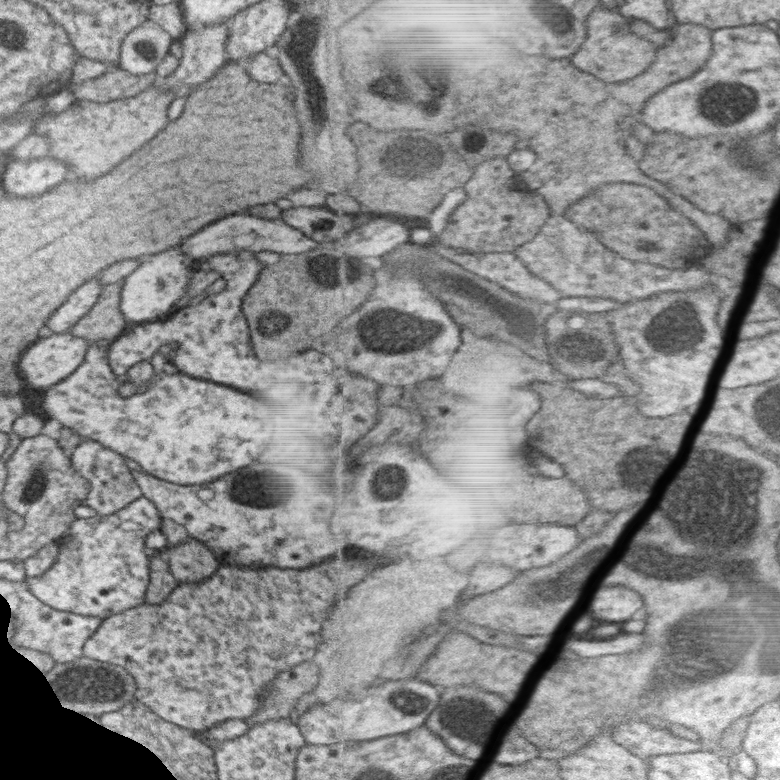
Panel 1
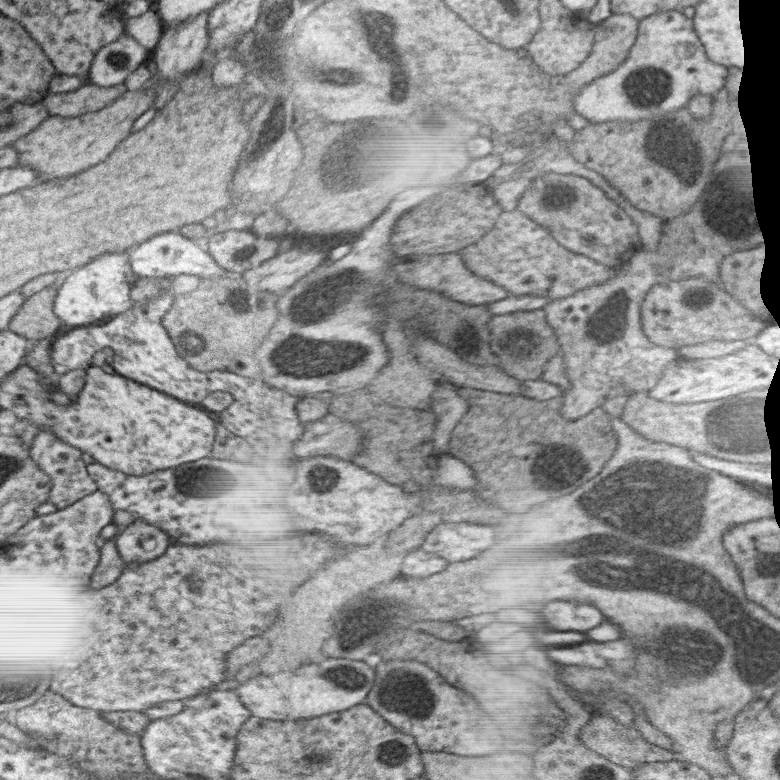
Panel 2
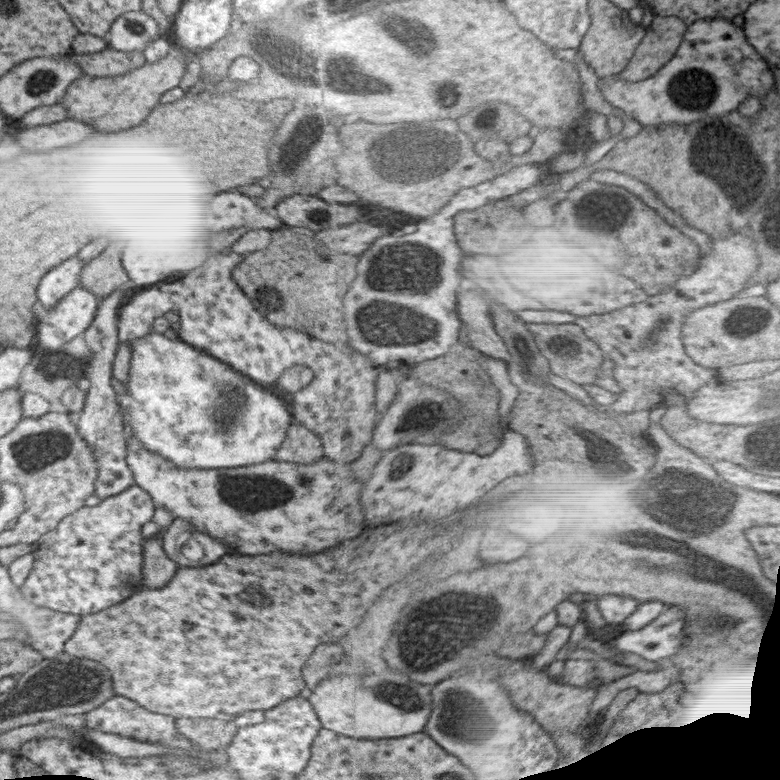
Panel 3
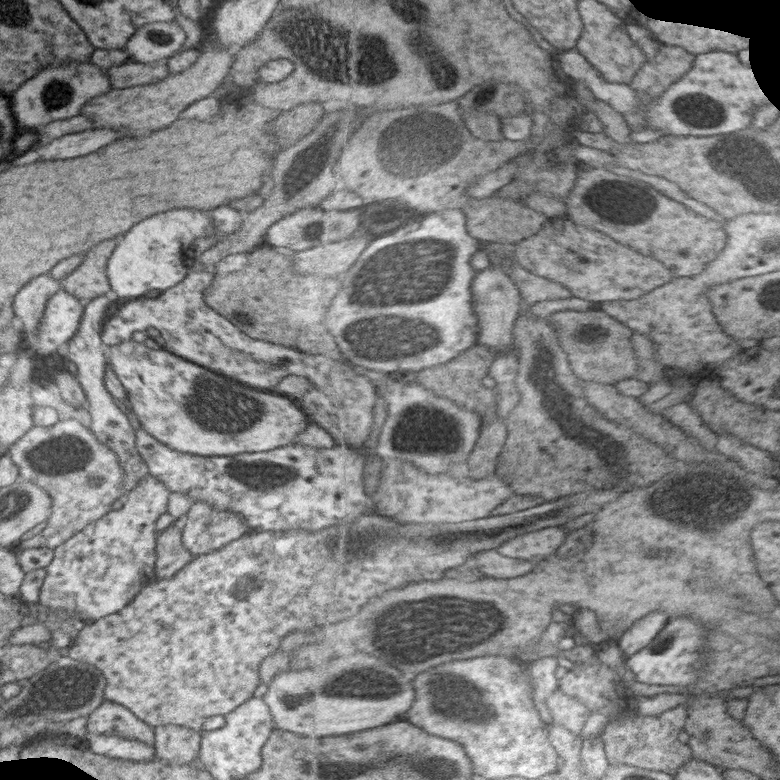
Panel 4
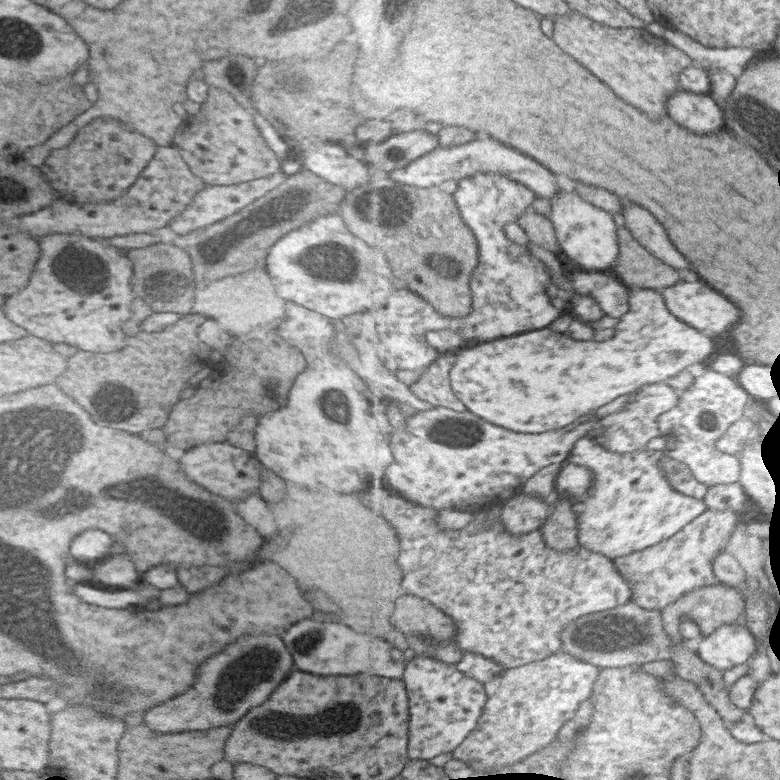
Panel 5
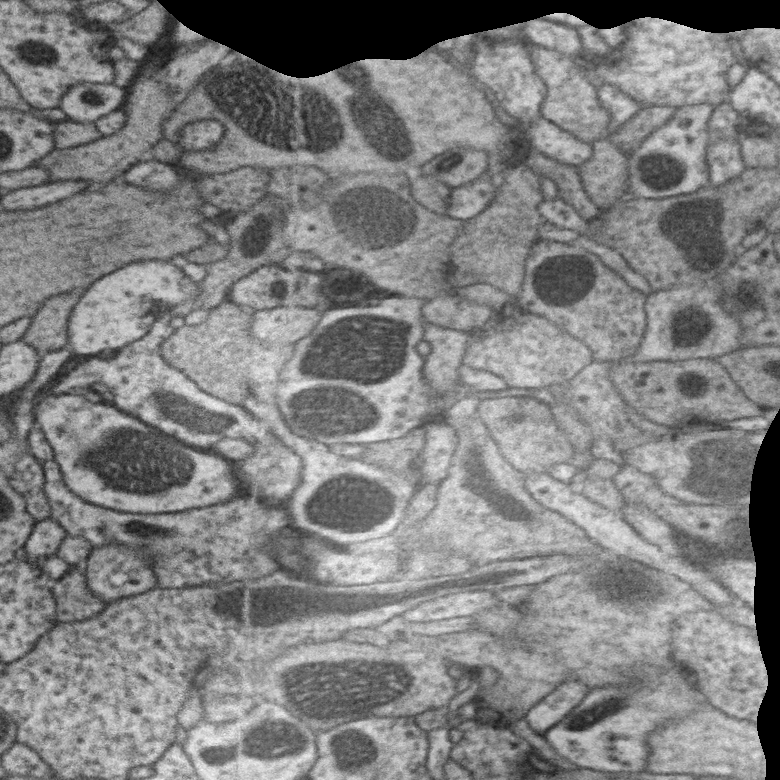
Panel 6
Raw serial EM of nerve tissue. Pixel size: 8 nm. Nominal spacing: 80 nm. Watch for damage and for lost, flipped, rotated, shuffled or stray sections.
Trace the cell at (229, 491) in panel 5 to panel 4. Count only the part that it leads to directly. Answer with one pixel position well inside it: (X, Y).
(543, 543)

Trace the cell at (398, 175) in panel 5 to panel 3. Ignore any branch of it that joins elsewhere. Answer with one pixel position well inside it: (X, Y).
(234, 209)

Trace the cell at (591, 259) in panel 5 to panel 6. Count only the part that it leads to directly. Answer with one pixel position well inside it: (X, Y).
(114, 312)

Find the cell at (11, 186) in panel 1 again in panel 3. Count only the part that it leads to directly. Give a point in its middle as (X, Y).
(66, 132)

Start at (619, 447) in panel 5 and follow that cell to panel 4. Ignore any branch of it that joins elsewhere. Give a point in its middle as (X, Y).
(112, 427)

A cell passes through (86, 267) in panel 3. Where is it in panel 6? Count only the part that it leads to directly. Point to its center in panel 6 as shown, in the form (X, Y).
(48, 330)

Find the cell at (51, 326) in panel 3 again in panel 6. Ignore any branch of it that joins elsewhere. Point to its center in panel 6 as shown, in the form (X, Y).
(16, 364)

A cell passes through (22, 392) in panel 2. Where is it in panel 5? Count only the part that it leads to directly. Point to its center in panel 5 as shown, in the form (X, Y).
(541, 383)

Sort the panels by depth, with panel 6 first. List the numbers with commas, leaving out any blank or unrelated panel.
6, 4, 3, 2, 1, 5

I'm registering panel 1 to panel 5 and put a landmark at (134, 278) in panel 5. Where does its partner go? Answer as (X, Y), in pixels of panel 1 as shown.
(609, 342)

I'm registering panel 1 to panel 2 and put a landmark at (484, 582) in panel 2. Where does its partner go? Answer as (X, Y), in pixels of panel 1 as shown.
(569, 593)

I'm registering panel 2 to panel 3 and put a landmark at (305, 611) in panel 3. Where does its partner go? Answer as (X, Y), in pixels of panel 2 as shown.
(240, 597)

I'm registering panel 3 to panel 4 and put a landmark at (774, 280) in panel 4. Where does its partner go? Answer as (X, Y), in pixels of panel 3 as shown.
(743, 306)

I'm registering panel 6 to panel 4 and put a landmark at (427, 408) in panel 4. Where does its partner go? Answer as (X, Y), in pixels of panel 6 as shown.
(351, 482)

